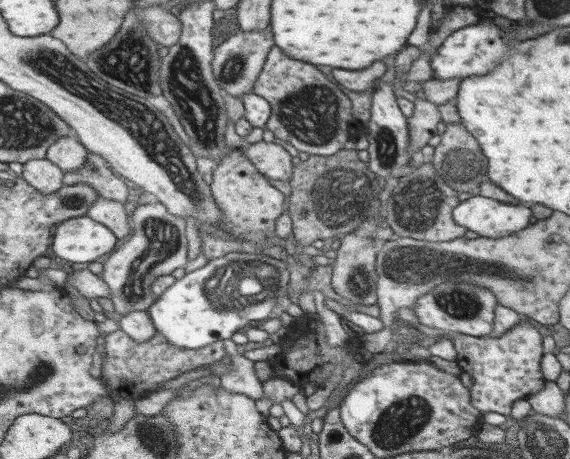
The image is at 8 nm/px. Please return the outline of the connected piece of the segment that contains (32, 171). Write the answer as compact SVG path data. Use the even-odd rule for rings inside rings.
M46 157L25 163L21 177L38 191L48 195L57 192L63 186L63 171L59 165Z

